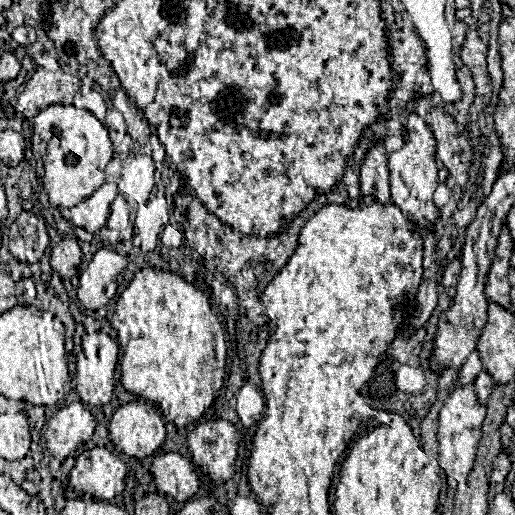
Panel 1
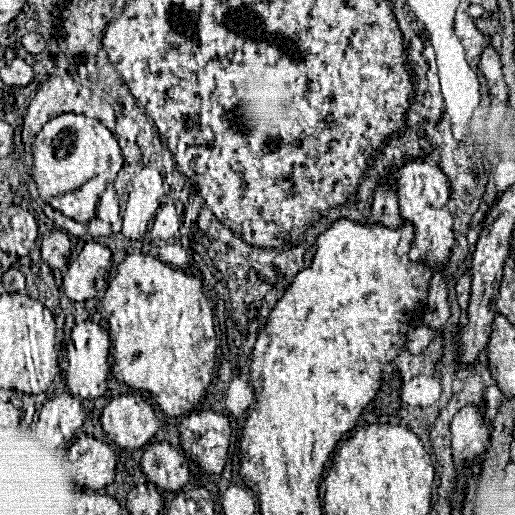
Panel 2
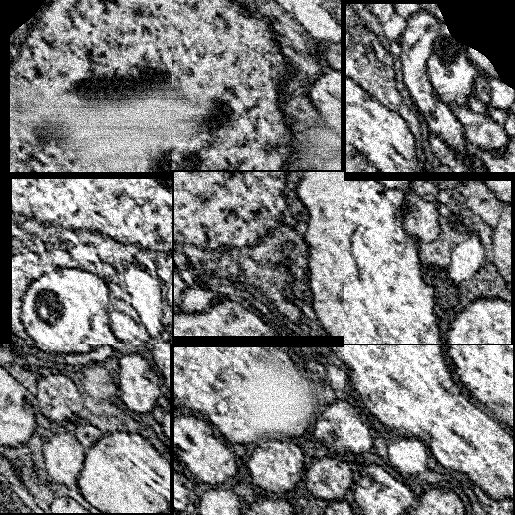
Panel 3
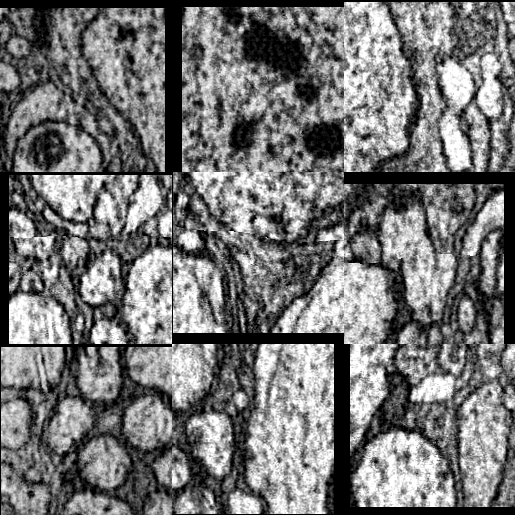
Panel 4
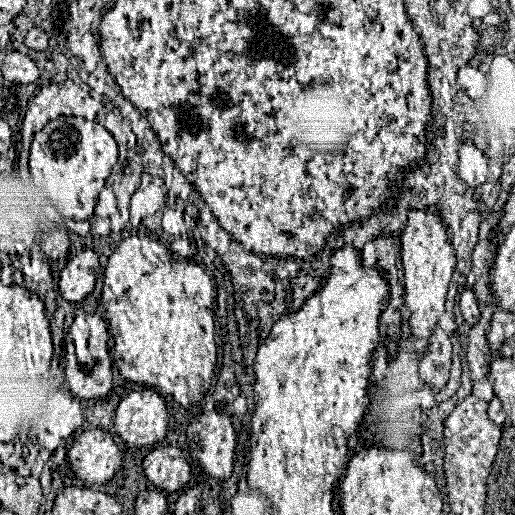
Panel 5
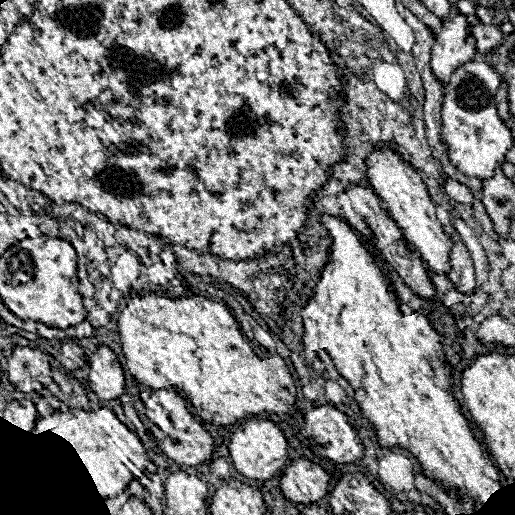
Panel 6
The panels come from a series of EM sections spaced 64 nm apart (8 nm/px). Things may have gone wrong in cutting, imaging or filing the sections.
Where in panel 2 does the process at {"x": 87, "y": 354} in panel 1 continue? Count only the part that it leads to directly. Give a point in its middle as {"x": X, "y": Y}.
{"x": 89, "y": 348}

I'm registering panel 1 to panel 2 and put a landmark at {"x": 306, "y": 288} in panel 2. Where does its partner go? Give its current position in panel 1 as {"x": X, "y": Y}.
{"x": 296, "y": 280}

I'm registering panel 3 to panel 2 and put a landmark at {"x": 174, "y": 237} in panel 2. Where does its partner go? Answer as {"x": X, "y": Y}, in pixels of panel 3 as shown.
{"x": 183, "y": 290}

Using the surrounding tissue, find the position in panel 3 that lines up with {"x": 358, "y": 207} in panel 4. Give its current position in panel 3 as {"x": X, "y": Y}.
{"x": 305, "y": 127}

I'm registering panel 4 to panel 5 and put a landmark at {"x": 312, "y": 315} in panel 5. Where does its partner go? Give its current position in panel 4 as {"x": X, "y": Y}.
{"x": 323, "y": 305}

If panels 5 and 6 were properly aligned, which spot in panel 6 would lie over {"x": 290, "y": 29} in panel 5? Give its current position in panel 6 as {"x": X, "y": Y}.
{"x": 153, "y": 50}

